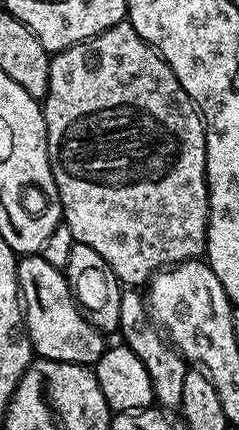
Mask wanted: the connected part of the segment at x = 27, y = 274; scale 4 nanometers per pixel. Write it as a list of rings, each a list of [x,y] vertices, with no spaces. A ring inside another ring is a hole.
[[[38,253],[23,256],[16,264],[16,272],[18,273],[20,297],[24,308],[24,324],[28,327],[28,336],[32,342],[33,352],[41,359],[49,359],[59,363],[95,365],[106,349],[106,342],[104,343],[106,335],[87,320],[81,306],[76,302],[69,280],[65,278],[65,272],[54,269],[54,265],[47,263]]]

